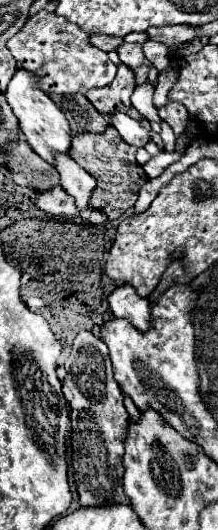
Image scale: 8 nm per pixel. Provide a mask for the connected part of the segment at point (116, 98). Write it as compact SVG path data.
M120 64L118 74L112 80L112 84L100 88L100 90L88 90L86 98L96 106L102 114L114 114L114 112L126 112L132 118L140 118L138 110L130 104L130 94L136 88L136 76L128 66Z

